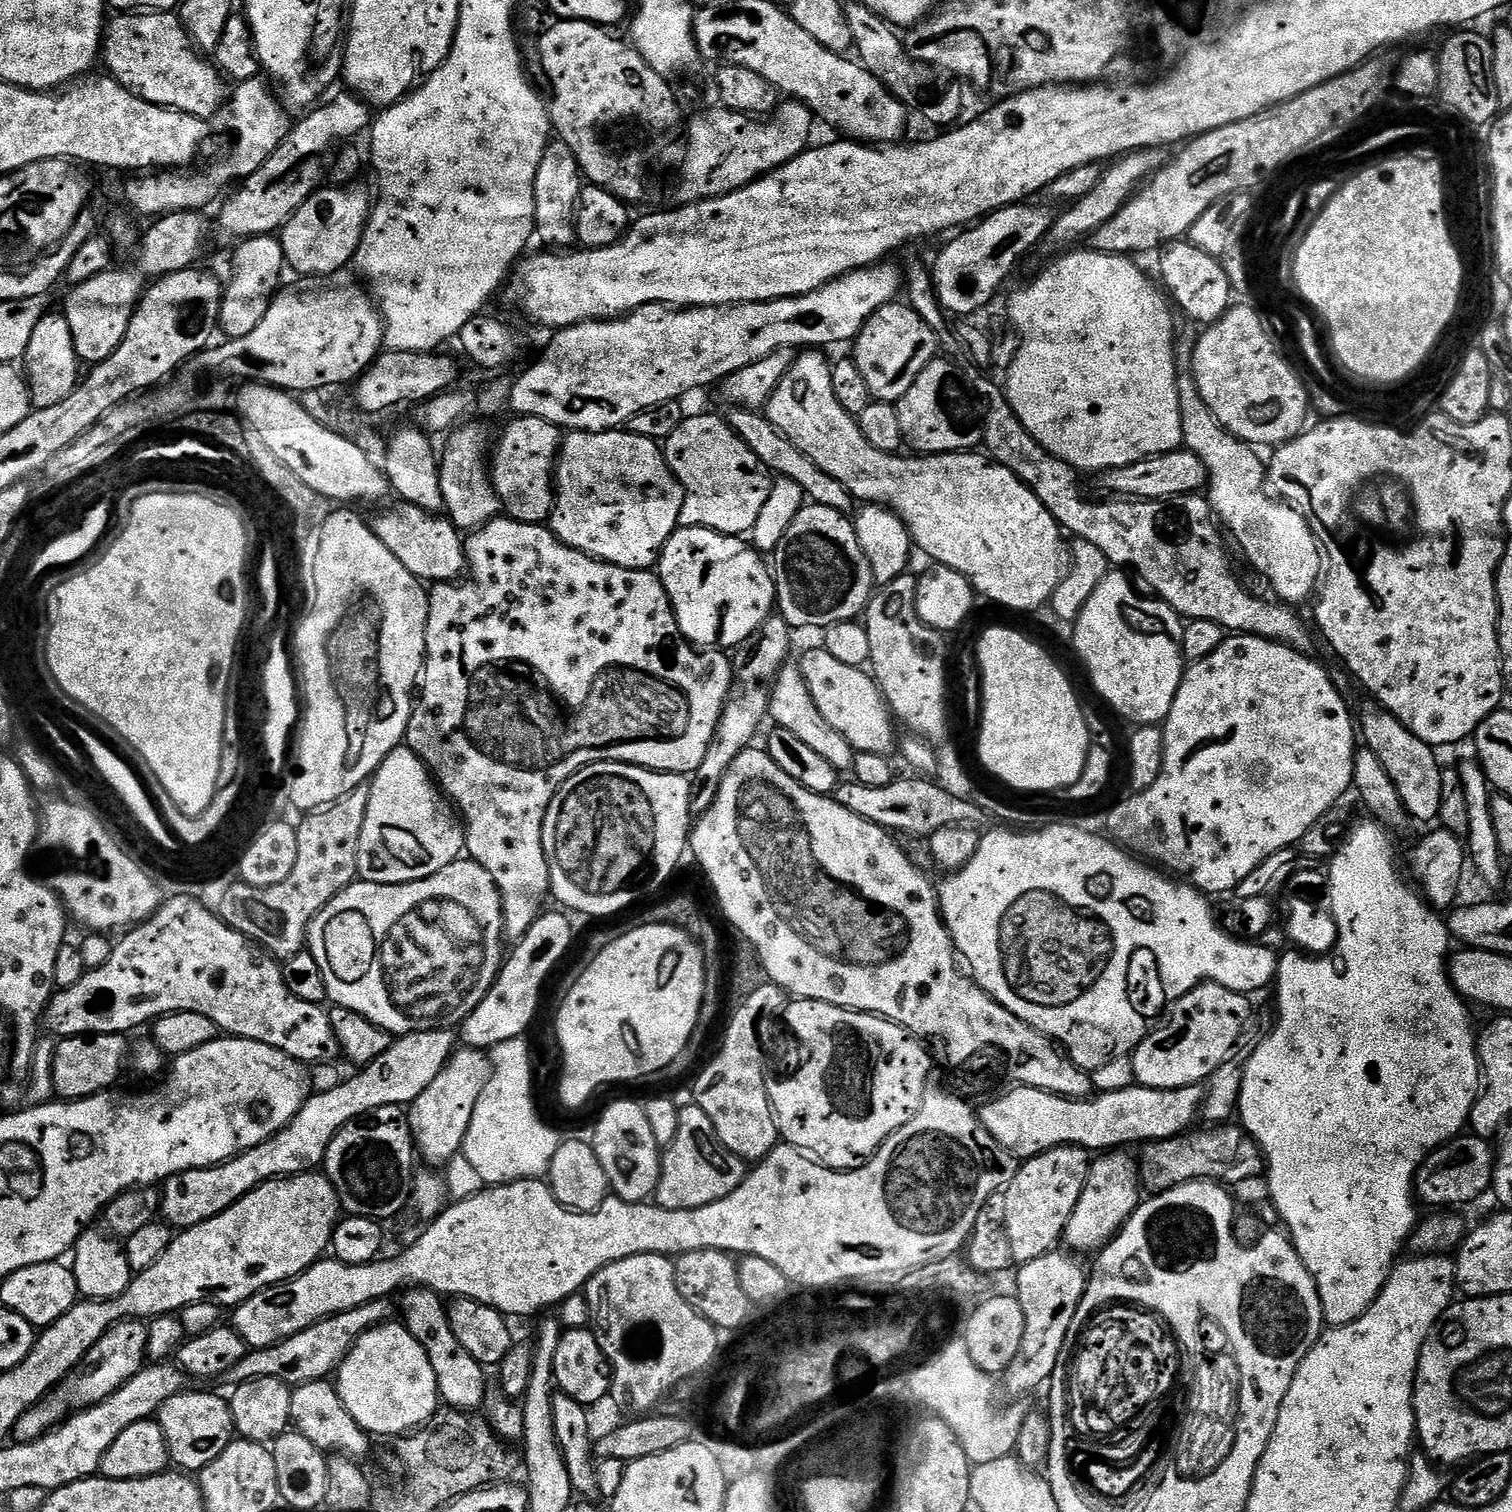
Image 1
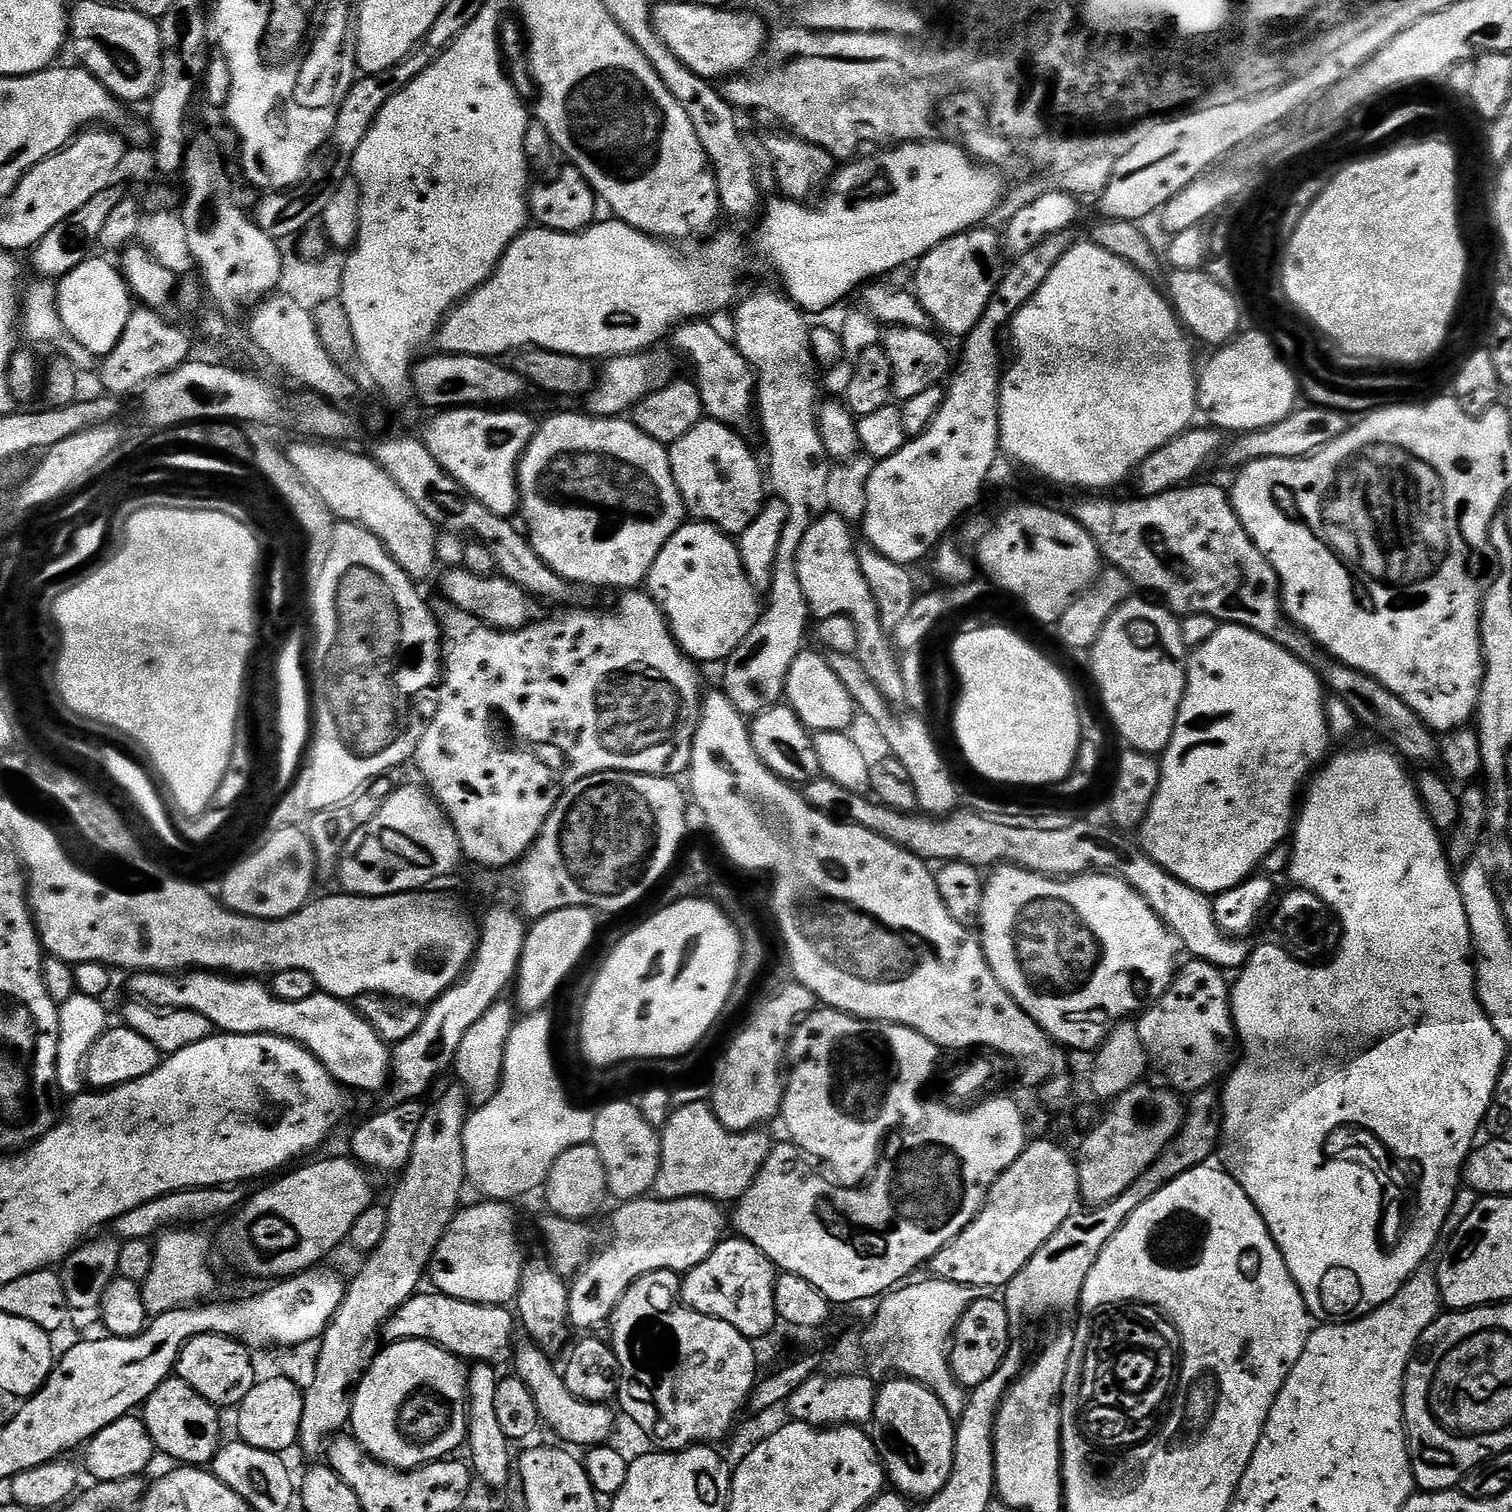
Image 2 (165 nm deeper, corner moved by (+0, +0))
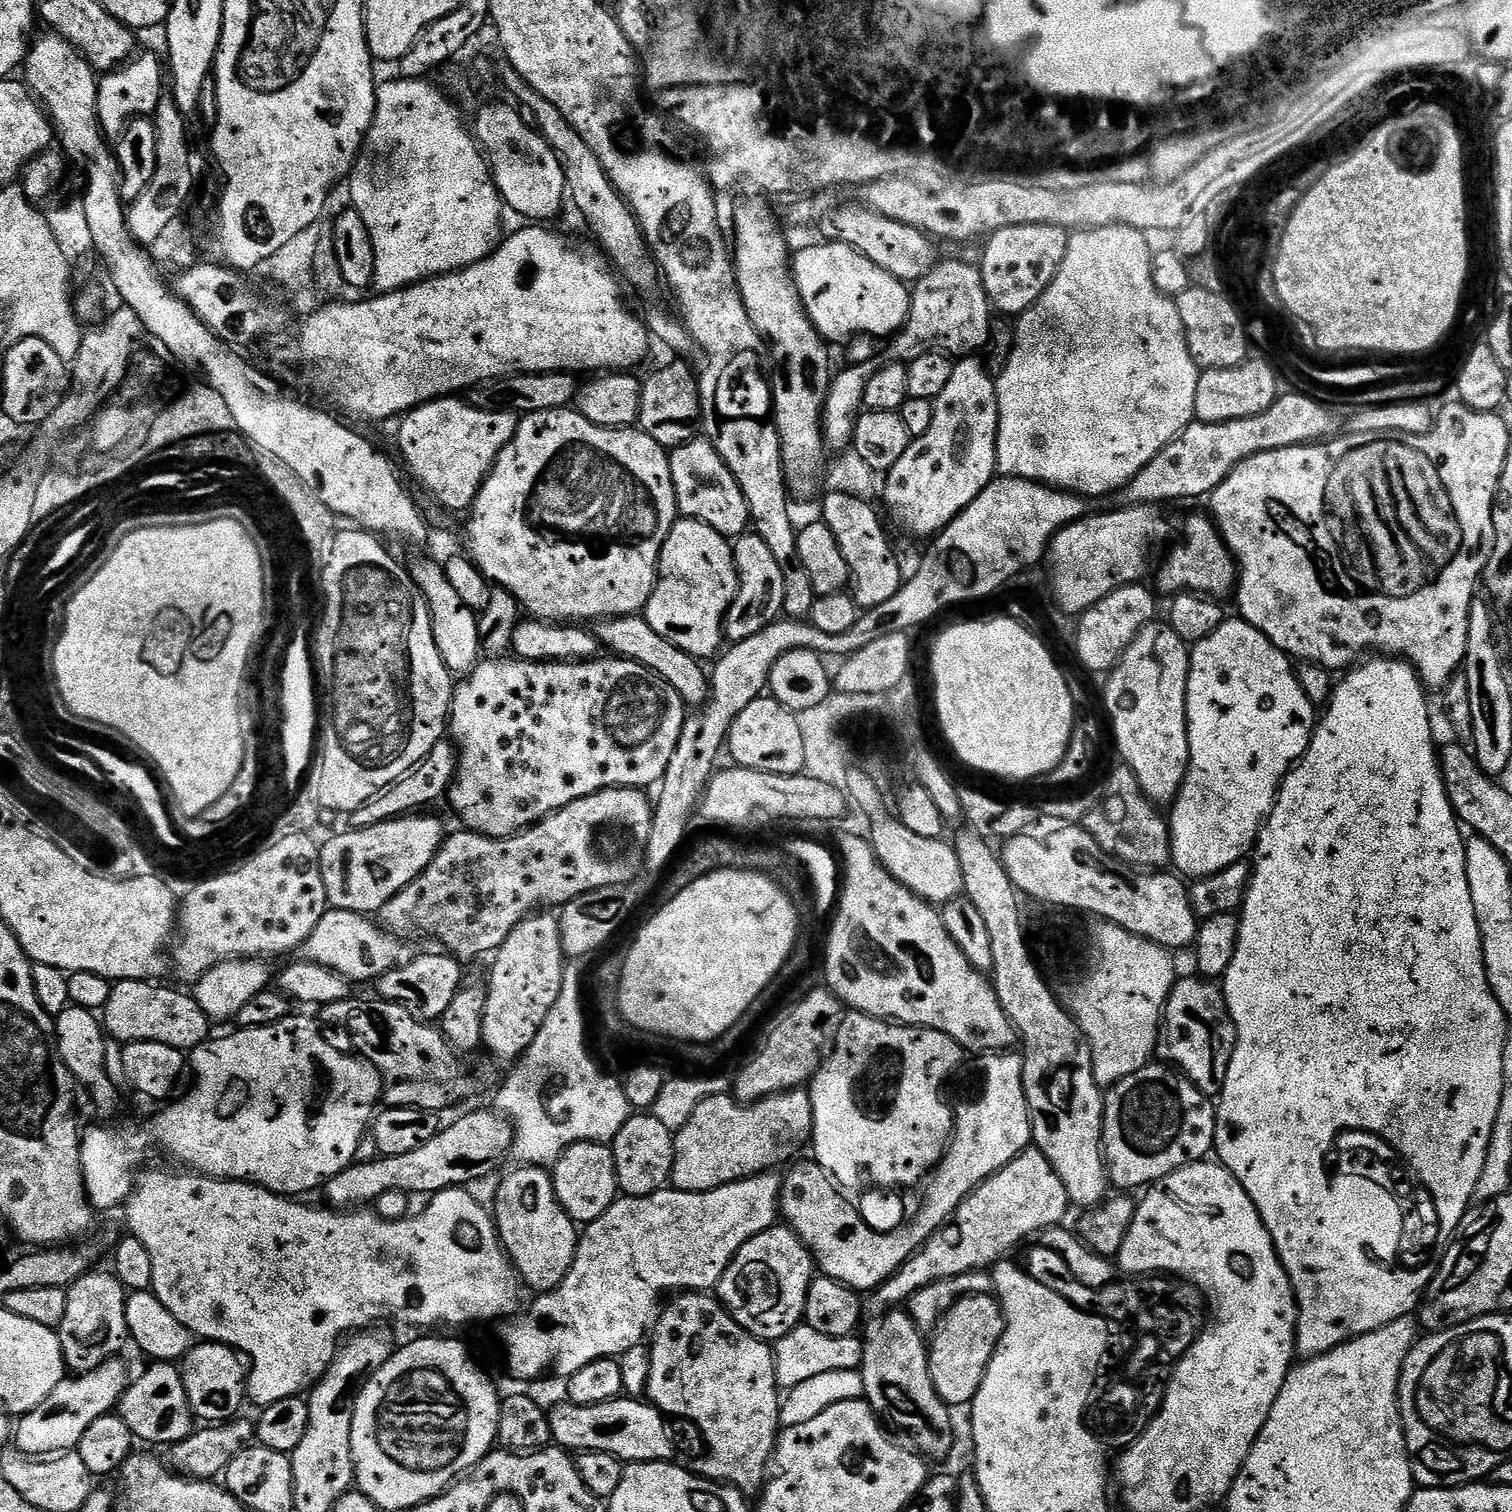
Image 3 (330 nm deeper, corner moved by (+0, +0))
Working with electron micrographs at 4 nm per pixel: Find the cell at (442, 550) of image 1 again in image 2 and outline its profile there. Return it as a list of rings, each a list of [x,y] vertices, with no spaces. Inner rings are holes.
[[[461,566],[448,568],[445,576],[440,580],[440,588],[443,599],[452,604],[458,610],[478,618],[489,628],[499,628],[501,632],[514,632],[517,628],[525,628],[537,619],[537,597],[531,596],[522,586],[504,579],[499,574],[491,576],[479,576],[473,572],[467,572]]]

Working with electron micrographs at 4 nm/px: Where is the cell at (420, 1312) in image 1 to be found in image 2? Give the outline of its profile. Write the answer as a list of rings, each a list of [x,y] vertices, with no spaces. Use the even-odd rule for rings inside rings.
[[[473,1363],[466,1372],[466,1403],[468,1405],[468,1435],[466,1448],[472,1451],[470,1468],[479,1483],[493,1490],[502,1490],[508,1484],[508,1474],[514,1470],[514,1456],[508,1453],[510,1441],[502,1434],[502,1426],[494,1411],[494,1390],[497,1369],[491,1364]]]

